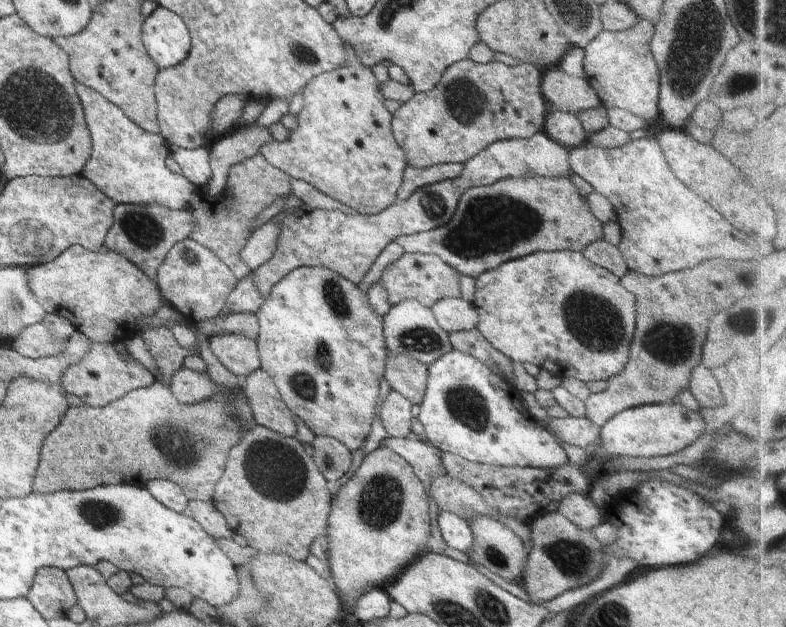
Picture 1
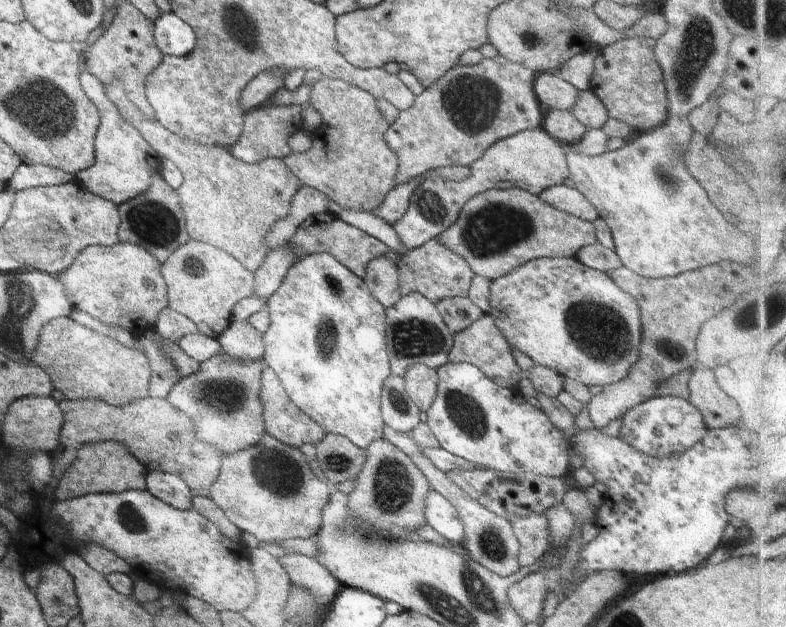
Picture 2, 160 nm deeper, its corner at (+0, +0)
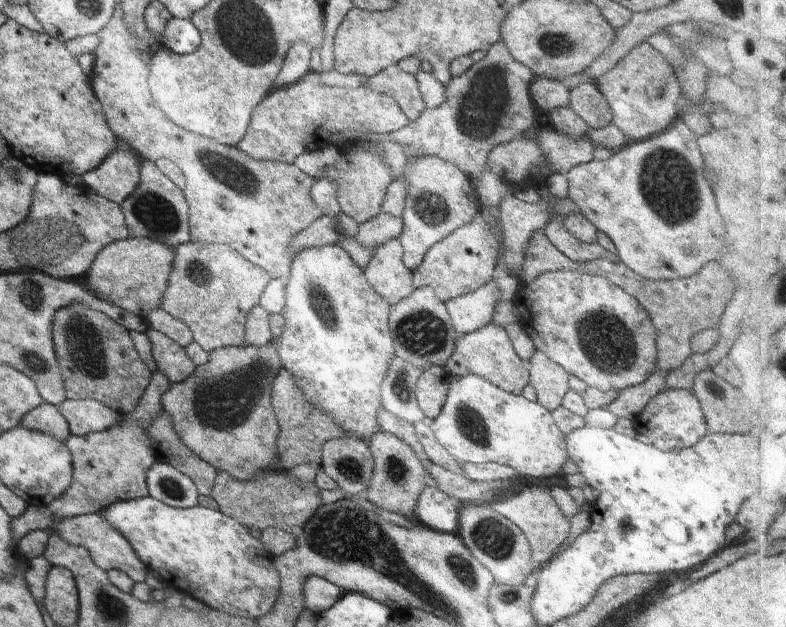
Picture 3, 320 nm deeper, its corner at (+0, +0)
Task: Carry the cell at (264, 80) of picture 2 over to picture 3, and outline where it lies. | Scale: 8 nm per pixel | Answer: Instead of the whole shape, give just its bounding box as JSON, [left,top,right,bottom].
[272,44,311,90]

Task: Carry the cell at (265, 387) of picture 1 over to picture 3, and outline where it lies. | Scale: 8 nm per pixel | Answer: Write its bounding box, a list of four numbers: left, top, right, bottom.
[271,368,346,471]

